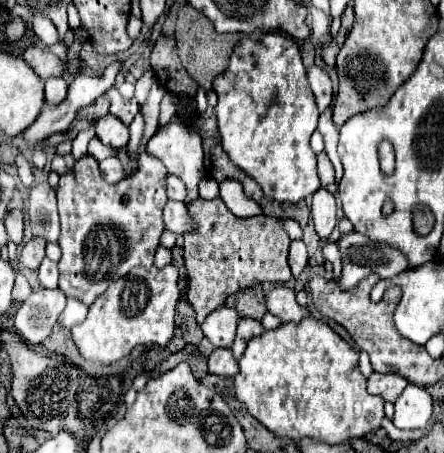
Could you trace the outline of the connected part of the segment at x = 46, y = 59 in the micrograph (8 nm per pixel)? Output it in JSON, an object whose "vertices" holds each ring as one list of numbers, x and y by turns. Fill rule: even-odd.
{"vertices":[[29,47,25,53,23,53,23,59,33,67,33,71,45,81,49,77,55,77,55,75,61,75,63,69,61,69,61,59,57,55,53,55,51,51,47,49,37,49,37,47]]}

